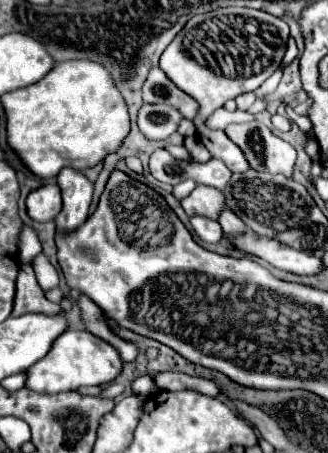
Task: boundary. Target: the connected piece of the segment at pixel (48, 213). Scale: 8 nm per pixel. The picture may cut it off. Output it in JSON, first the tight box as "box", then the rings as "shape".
{"box":[27,183,61,221],"shape":[[[47,183],[27,197],[27,213],[35,221],[51,221],[61,211],[61,189],[55,183]]]}

